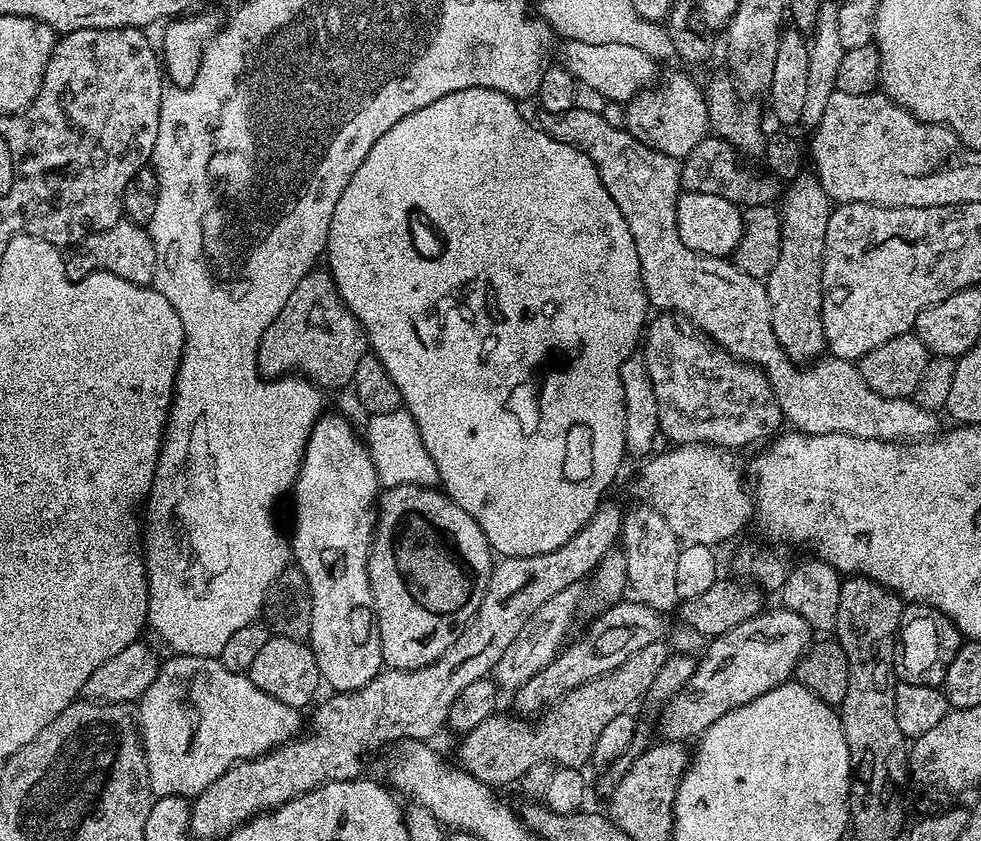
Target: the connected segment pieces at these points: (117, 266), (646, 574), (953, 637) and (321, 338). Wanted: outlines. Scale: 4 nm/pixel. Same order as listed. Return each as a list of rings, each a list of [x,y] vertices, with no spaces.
[[[121,218],[117,224],[110,226],[110,230],[95,232],[71,245],[66,252],[64,269],[69,280],[80,280],[92,272],[109,272],[118,278],[126,278],[126,282],[151,285],[156,278],[156,255],[151,231],[143,224],[135,224],[132,220]]]
[[[646,502],[625,511],[620,544],[626,558],[628,590],[631,597],[651,611],[668,614],[679,605],[677,594],[678,554],[682,542],[667,525],[666,518]]]
[[[908,604],[900,619],[900,634],[896,646],[896,667],[898,676],[905,684],[940,688],[946,678],[946,670],[950,670],[950,662],[954,662],[954,654],[958,654],[962,637],[958,626],[946,614],[934,610],[925,604]]]
[[[313,270],[294,286],[294,294],[286,298],[286,306],[282,306],[278,318],[274,318],[262,334],[256,368],[265,378],[299,374],[321,390],[347,389],[354,378],[354,370],[358,370],[358,362],[369,352],[368,338],[356,321],[356,315],[342,302],[332,273]]]

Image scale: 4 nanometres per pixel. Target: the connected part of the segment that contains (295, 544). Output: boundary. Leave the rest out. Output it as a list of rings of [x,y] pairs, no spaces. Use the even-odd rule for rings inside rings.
[[[325,414],[314,427],[300,463],[300,472],[291,489],[296,499],[296,529],[290,535],[292,560],[306,578],[312,595],[312,625],[308,640],[318,662],[321,681],[332,687],[333,693],[353,692],[375,678],[385,667],[376,628],[376,613],[372,606],[372,591],[368,581],[368,556],[372,552],[372,537],[376,534],[380,479],[368,453],[367,443],[352,429],[348,420]]]

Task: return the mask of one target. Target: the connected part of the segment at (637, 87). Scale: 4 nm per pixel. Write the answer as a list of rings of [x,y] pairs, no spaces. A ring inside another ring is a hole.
[[[564,40],[561,45],[560,52],[564,55],[563,68],[583,87],[585,84],[590,91],[597,92],[605,101],[632,100],[657,79],[658,71],[656,72],[655,62],[643,52],[643,47],[635,44],[622,42],[591,44],[577,40]]]

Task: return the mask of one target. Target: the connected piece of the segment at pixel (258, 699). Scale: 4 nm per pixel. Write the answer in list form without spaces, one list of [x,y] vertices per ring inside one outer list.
[[[172,654],[169,657],[169,660],[165,659],[161,663],[159,674],[154,678],[154,682],[150,682],[146,694],[142,694],[138,701],[138,707],[140,707],[140,712],[138,708],[140,743],[144,746],[144,761],[148,767],[148,781],[152,787],[153,797],[187,796],[195,798],[200,796],[213,782],[222,778],[222,774],[226,774],[226,770],[230,770],[230,766],[234,766],[240,760],[252,760],[256,756],[265,756],[267,752],[271,752],[280,744],[285,744],[287,740],[293,739],[301,731],[301,709],[286,706],[286,702],[278,702],[278,698],[270,698],[270,694],[258,690],[258,686],[254,686],[254,682],[245,673],[226,670],[226,666],[222,666],[222,662],[217,657],[182,656],[179,654]]]

